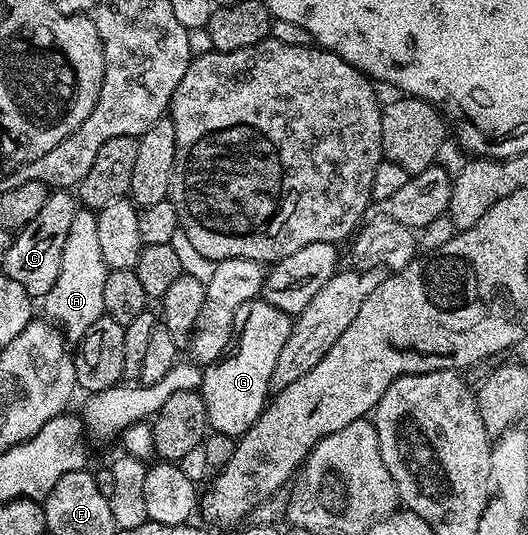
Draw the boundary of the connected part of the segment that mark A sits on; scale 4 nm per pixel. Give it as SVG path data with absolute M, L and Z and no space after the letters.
M84 206L78 207L75 218L67 229L67 242L63 242L59 278L55 278L55 286L51 286L51 290L43 298L44 315L63 330L66 341L81 341L83 334L87 334L91 327L91 322L105 315L103 282L107 282L109 271L111 270L103 262L103 253L99 247L97 212Z

